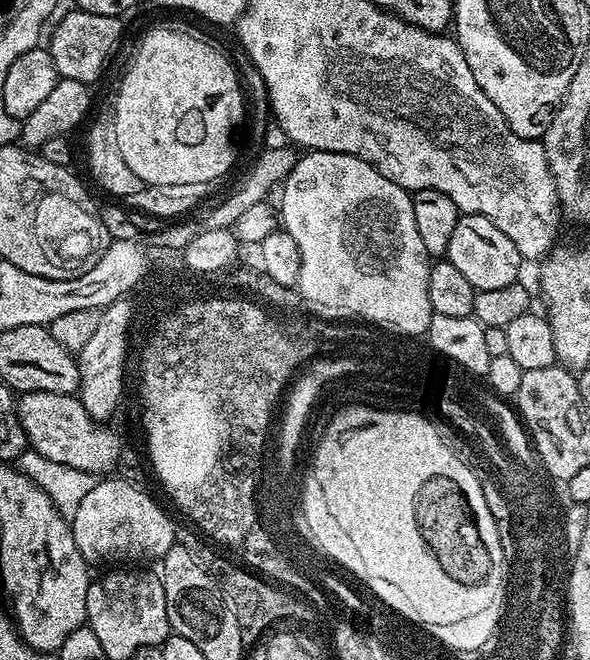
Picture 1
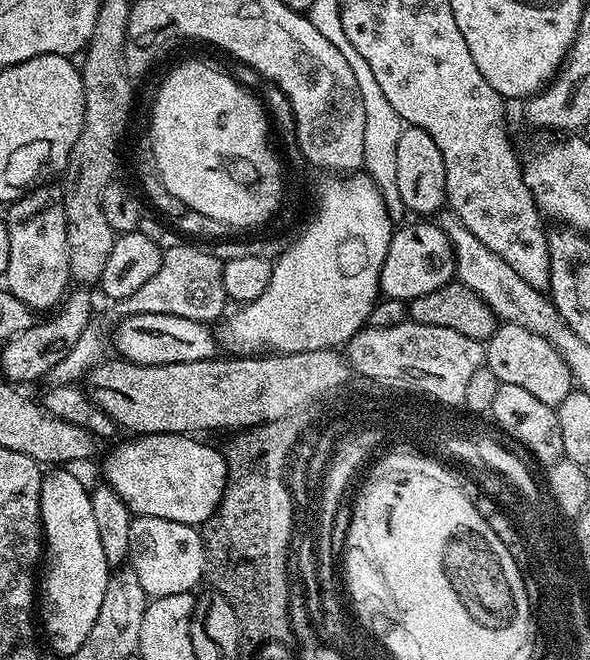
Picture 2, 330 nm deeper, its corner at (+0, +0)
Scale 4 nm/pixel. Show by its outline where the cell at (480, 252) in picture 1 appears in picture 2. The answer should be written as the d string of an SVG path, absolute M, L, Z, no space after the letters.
M404 222L393 231L390 238L390 250L386 250L386 260L382 262L380 275L380 296L389 300L410 301L430 294L442 286L453 283L456 275L456 259L452 253L452 244L448 236L437 223Z

